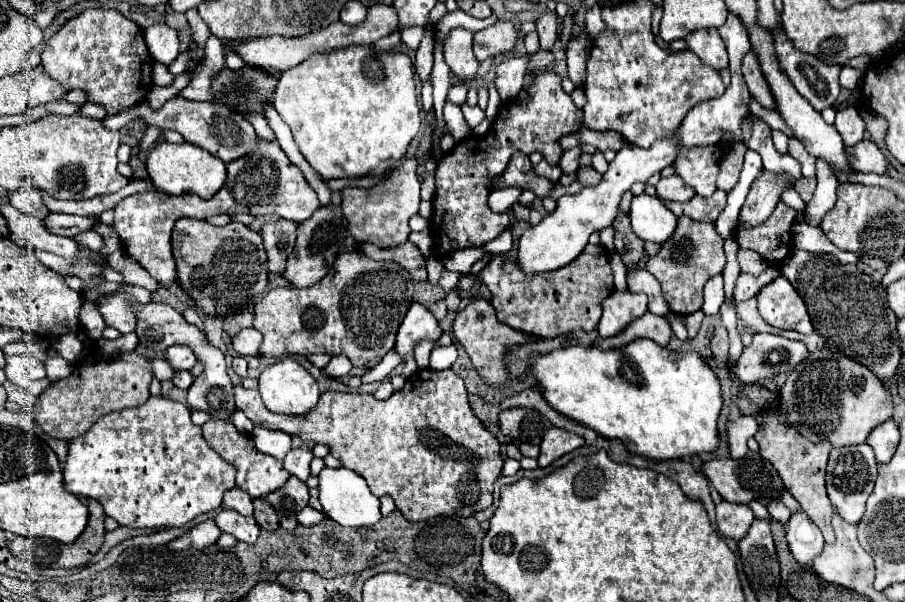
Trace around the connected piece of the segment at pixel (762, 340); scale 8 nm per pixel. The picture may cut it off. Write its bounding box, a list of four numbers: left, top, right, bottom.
[737,335,809,383]

